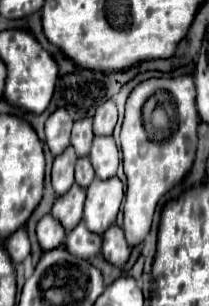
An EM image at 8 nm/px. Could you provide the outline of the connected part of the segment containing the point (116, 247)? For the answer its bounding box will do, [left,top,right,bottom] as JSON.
[103,226,129,266]

